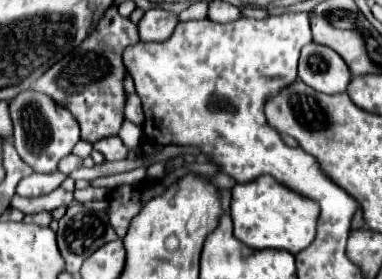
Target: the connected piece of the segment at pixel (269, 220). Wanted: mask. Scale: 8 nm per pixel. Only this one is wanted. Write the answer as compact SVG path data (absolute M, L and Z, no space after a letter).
M262 175L250 183L236 183L232 187L230 215L234 221L234 237L244 245L254 249L284 249L298 255L316 239L320 207L316 201L280 185L274 177Z

